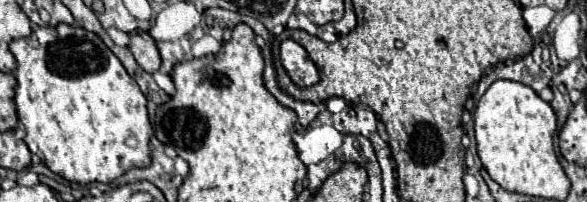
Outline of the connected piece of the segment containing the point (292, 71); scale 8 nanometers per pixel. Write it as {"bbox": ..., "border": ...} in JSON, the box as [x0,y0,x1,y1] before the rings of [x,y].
{"bbox":[281,39,319,89],"border":[[[287,39],[281,43],[281,63],[297,87],[307,89],[319,83],[317,67],[307,57],[307,51],[293,39]]]}

